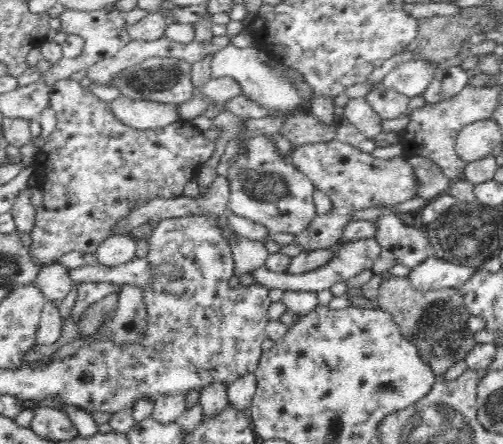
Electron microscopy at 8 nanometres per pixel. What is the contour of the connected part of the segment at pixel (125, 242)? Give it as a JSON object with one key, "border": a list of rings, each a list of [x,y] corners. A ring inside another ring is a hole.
{"border":[[[110,236],[97,249],[95,256],[103,266],[118,266],[126,264],[136,257],[135,236]]]}

